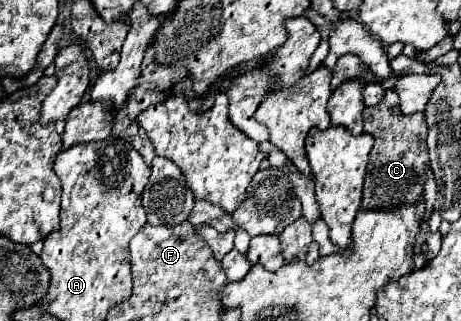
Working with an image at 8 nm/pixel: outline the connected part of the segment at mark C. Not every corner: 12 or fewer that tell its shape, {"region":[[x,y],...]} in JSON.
{"region":[[389,89],[365,107],[375,137],[361,209],[421,201],[429,125]]}

